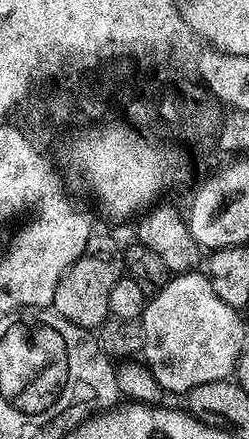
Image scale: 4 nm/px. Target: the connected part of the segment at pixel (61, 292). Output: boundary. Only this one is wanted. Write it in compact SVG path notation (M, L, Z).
M91 234L88 245L84 245L84 253L60 277L56 285L52 310L64 321L72 321L72 325L80 325L87 329L97 329L111 318L108 309L108 297L116 281L124 278L126 257L123 244L118 244L110 235Z

